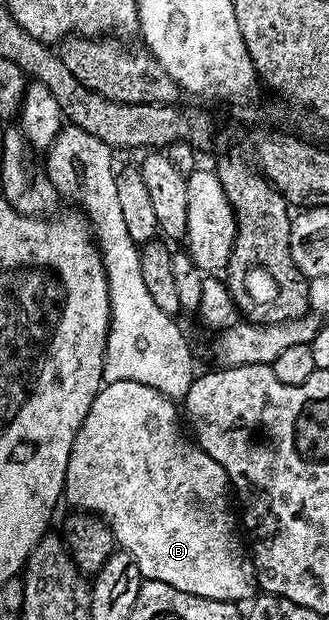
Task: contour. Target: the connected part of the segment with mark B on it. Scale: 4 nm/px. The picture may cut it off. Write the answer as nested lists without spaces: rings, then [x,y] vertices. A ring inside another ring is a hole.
[[[134,380],[101,385],[72,445],[63,497],[72,508],[95,514],[111,526],[117,547],[134,556],[141,579],[170,584],[182,592],[210,600],[240,604],[243,598],[255,599],[258,594],[256,569],[238,529],[237,515],[235,518],[228,507],[230,483],[226,472],[218,460],[196,445],[186,430],[184,435],[183,429],[177,403],[162,392]]]

